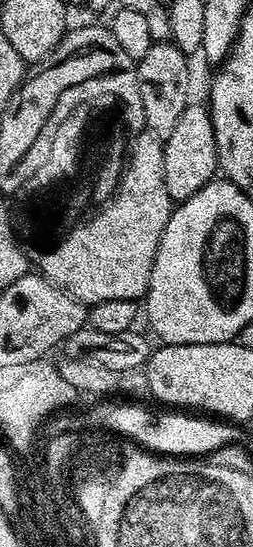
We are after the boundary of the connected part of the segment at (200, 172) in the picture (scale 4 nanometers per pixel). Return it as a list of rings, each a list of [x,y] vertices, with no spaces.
[[[187,104],[184,115],[180,115],[176,127],[172,127],[172,135],[165,137],[161,148],[164,151],[164,183],[168,186],[171,202],[184,202],[200,192],[209,181],[215,180],[220,169],[218,140],[214,118],[205,104]]]

